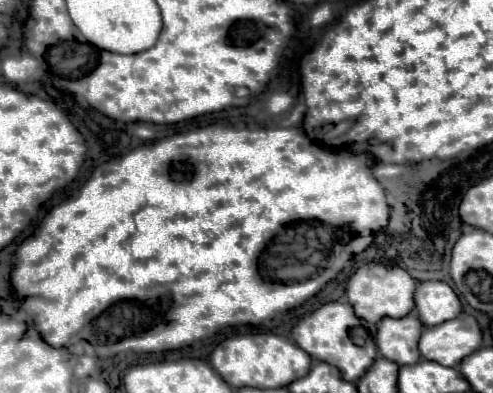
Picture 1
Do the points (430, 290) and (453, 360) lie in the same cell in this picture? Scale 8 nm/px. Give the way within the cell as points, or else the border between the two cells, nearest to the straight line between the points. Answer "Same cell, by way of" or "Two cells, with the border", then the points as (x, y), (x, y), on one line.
Two cells, with the border (424, 327), (440, 325), (441, 323), (445, 323), (445, 321), (450, 321), (451, 319), (455, 319), (455, 317), (463, 315), (464, 313)

